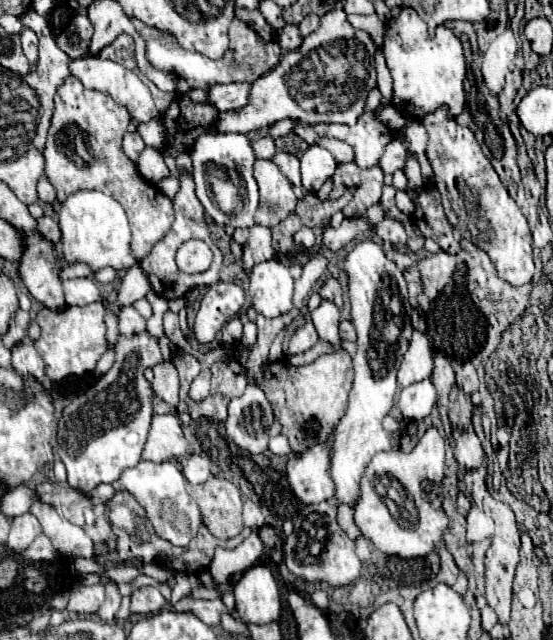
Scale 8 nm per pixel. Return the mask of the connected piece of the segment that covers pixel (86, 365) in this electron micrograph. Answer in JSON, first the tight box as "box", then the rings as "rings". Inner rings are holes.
{"box":[35,302,107,380],"rings":[[[95,302],[85,308],[69,306],[59,312],[51,312],[43,308],[37,312],[35,322],[41,326],[41,336],[35,342],[37,352],[45,360],[45,374],[51,380],[63,380],[67,376],[81,376],[85,372],[93,372],[97,360],[107,352],[107,338],[105,338],[105,322],[103,322],[103,304]]]}

